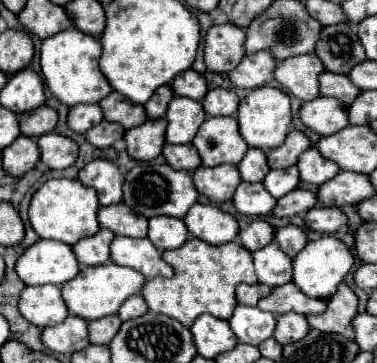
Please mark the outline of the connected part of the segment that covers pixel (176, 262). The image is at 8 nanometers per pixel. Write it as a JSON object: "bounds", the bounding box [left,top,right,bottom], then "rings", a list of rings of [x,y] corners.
{"bounds":[142,238,256,328],"rings":[[[190,238],[180,248],[162,252],[162,258],[174,268],[174,276],[148,280],[142,286],[142,298],[152,312],[176,318],[186,328],[190,328],[200,314],[212,314],[216,318],[228,320],[236,306],[234,288],[238,284],[256,282],[252,254],[244,250],[244,246],[240,246],[238,242],[212,246],[204,240]]]}

